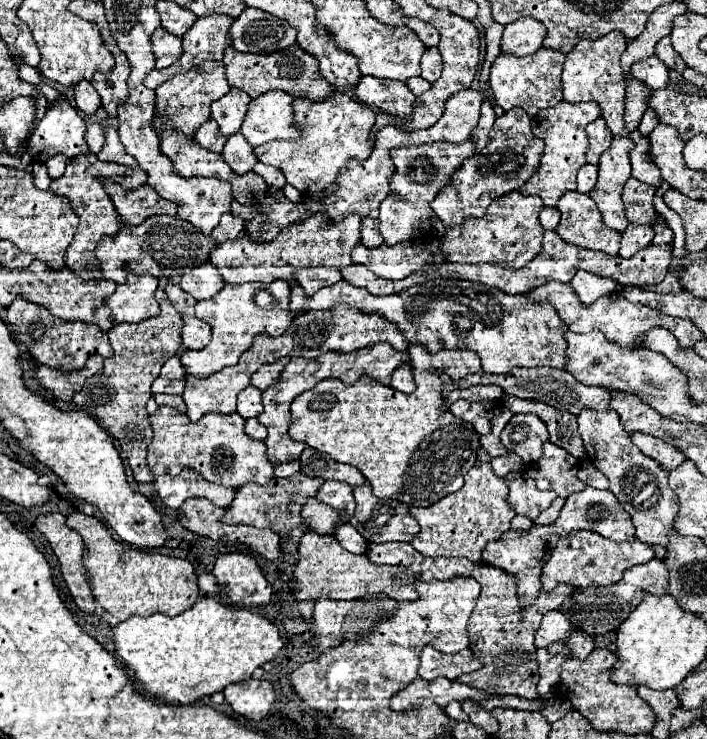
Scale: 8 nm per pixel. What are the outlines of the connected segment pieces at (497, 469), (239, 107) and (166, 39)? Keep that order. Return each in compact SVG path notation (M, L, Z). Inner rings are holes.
M507 452L505 456L493 458L493 460L491 460L491 466L493 466L493 472L495 472L497 476L507 476L507 474L513 472L513 470L523 470L523 468L525 468L523 460L521 460L517 454L513 454L513 452Z
M231 88L223 98L219 98L215 104L211 104L211 118L219 124L225 138L239 132L243 118L247 114L249 102L251 102L251 98L243 90Z
M157 28L151 34L151 46L155 54L155 68L167 68L181 56L181 38L165 32L165 28Z

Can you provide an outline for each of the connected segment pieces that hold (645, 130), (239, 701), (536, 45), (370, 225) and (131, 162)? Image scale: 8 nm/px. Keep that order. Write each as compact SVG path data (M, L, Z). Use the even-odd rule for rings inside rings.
M647 108L647 112L645 112L645 116L643 116L643 120L641 120L641 124L639 124L639 134L641 136L645 136L645 138L649 138L649 134L653 132L653 128L657 126L657 120L655 120L655 114Z
M245 680L239 684L229 684L225 690L225 700L231 704L233 712L247 720L263 720L275 700L275 690L267 680Z
M529 16L523 20L517 20L515 24L509 24L503 30L501 38L501 52L513 54L513 56L527 56L535 54L541 48L545 28L537 20L531 20Z
M373 218L361 220L361 242L367 248L377 248L383 244L383 236L379 232L379 222Z
M105 124L105 132L107 132L107 144L97 154L97 158L101 162L115 162L115 164L123 164L123 166L129 166L129 168L139 168L137 160L133 156L129 156L127 152L123 152L123 146L119 144L119 136L117 136L115 128Z

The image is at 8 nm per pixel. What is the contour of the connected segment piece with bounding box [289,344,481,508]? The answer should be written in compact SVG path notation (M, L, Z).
M409 344L407 349L413 366L413 375L418 377L417 390L413 394L401 394L391 386L383 386L369 376L361 376L355 384L343 384L341 380L323 380L315 388L299 394L291 402L291 440L305 442L307 446L329 454L337 462L351 464L361 470L369 480L377 498L393 498L409 506L431 506L443 496L463 488L463 476L477 462L479 434L469 422L459 420L451 412L443 412L441 398L441 374L446 373L453 381L481 369L479 356L469 350L442 350L431 354L421 344Z

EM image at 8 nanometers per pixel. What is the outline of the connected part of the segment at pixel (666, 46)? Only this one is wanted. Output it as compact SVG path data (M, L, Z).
M669 36L659 40L657 50L655 50L655 56L657 56L667 68L671 68L671 70L675 70L675 72L679 72L679 74L685 70L685 62L683 62L683 58L673 50Z

